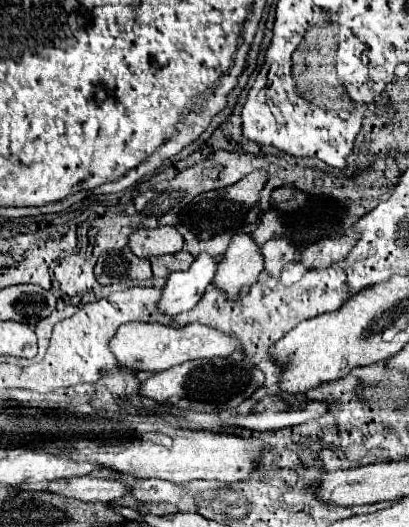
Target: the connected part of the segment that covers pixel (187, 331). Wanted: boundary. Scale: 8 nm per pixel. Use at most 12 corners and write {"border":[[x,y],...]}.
{"border":[[126,322],[110,350],[122,368],[168,370],[240,344],[200,324]]}

